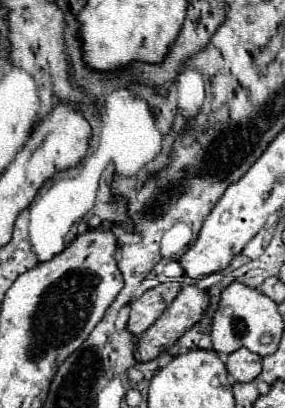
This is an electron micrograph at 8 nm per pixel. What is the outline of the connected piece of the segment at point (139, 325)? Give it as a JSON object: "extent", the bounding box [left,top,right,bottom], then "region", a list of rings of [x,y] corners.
{"extent":[128,281,180,335],"region":[[[168,281],[168,283],[160,283],[154,289],[148,289],[142,297],[132,301],[128,329],[134,335],[144,333],[166,311],[166,307],[174,301],[178,291],[180,291],[180,283]]]}

